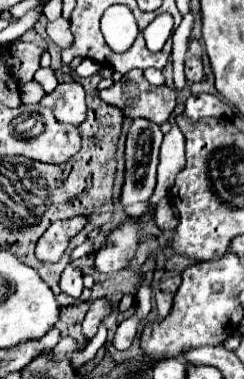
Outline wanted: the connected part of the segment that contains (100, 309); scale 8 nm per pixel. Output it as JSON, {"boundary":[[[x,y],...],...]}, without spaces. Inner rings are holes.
{"boundary":[[[97,299],[97,301],[91,303],[89,313],[85,315],[85,319],[83,319],[83,327],[81,327],[81,333],[83,333],[83,337],[85,337],[87,341],[95,337],[99,323],[101,323],[109,313],[111,313],[111,307],[109,307],[107,299]]]}

